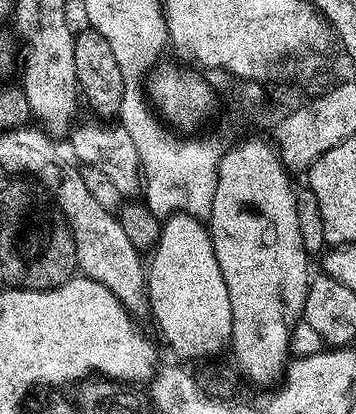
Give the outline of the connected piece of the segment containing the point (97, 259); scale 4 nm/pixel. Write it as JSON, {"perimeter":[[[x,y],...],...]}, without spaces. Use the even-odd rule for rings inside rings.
{"perimeter":[[[73,169],[56,183],[55,206],[64,214],[72,236],[76,241],[76,262],[85,276],[99,283],[105,283],[114,295],[131,312],[145,310],[146,307],[146,267],[140,264],[141,252],[130,245],[130,237],[122,229],[119,218],[109,208],[104,207],[86,190],[79,170]]]}

